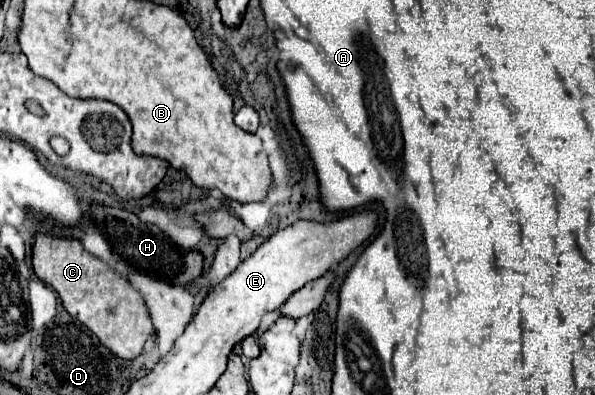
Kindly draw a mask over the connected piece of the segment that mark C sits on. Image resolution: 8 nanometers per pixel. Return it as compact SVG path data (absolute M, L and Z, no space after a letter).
M37 235L33 245L33 271L59 293L67 313L87 325L121 359L135 359L151 339L153 325L143 297L123 277L85 251L81 241Z

